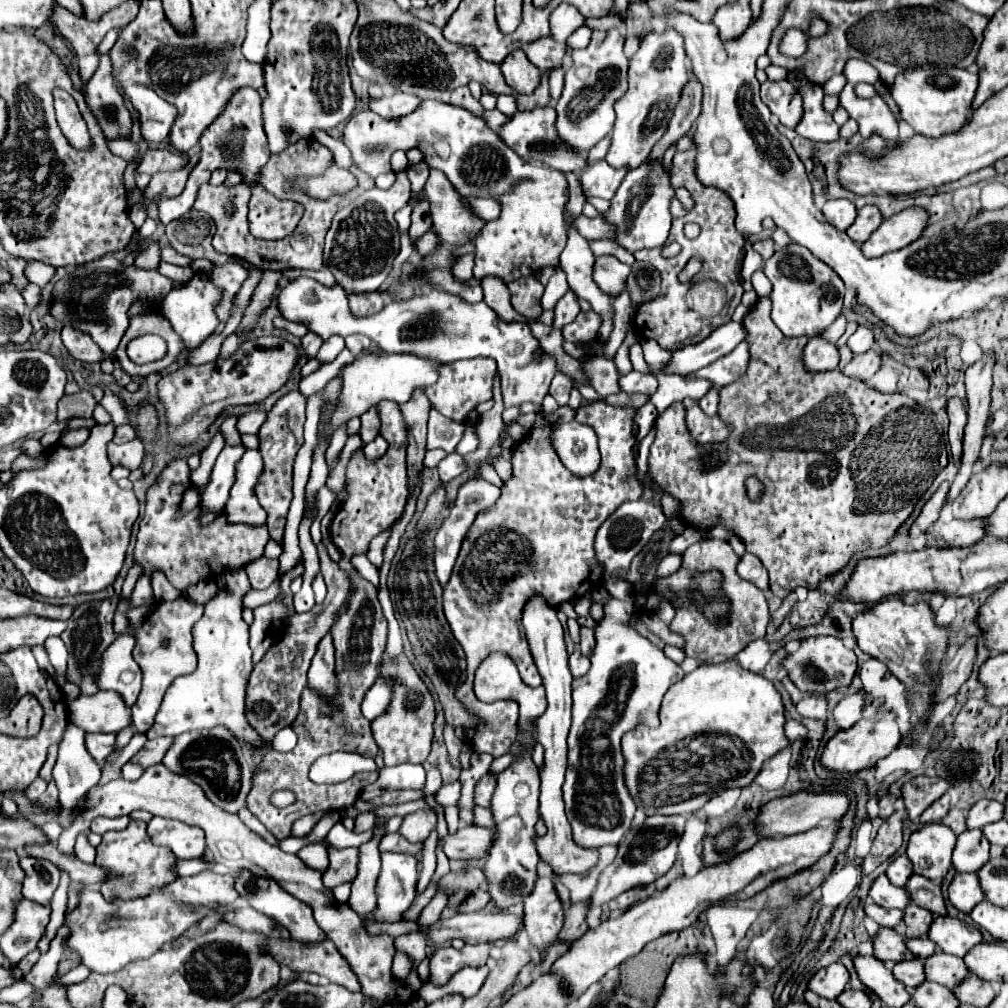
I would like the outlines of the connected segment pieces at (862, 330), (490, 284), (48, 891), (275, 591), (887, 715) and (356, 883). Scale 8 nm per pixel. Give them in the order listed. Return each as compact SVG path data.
M859 326L857 332L847 340L847 348L853 352L853 354L861 354L861 352L867 352L871 346L875 344L873 340L873 332L865 326Z
M485 276L485 280L481 280L481 288L485 292L485 302L491 306L491 310L497 310L505 322L525 322L525 318L515 314L511 308L511 294L501 278Z
M21 856L21 868L25 870L23 896L47 904L53 898L53 892L59 884L59 868L49 860L39 860L33 856Z
M279 576L276 578L275 582L269 586L269 588L263 590L249 590L243 598L243 608L249 608L249 610L255 610L257 606L267 604L273 601L280 593L279 589Z
M879 708L879 716L875 716L871 720L861 720L855 726L851 726L849 730L837 732L825 744L825 750L823 750L821 758L819 758L819 762L829 772L839 772L839 774L851 772L853 774L853 772L875 766L877 760L885 758L887 754L891 754L893 748L897 748L899 740L901 740L901 732L899 732L899 728L895 724L895 712Z
M373 838L371 842L363 844L359 848L359 864L357 864L357 876L353 880L353 888L351 888L351 896L349 896L349 906L355 912L371 912L377 906L377 876L381 870L381 858L379 852L375 848L375 842L379 842L377 838Z

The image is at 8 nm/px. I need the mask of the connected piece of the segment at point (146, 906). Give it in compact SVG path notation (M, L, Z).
M205 870L197 876L177 878L169 890L155 890L145 898L105 900L101 892L81 888L79 904L67 912L67 948L79 954L81 964L97 974L113 974L137 958L149 958L169 940L179 938L191 924L205 918L217 906L231 906L237 900L233 876Z

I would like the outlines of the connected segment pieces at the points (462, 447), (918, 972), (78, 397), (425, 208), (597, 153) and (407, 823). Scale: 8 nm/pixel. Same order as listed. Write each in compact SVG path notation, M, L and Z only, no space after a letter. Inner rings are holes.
M473 424L469 426L469 430L465 432L465 436L463 436L463 440L461 440L461 444L457 446L457 454L461 454L461 456L465 456L465 454L469 454L469 452L473 452L475 448L477 448L477 444L479 444L479 440L477 440L477 436L475 436L475 432L473 432L475 428L473 428Z
M913 958L913 960L905 960L905 962L897 962L893 966L893 976L905 984L909 990L913 990L915 986L919 986L925 980L923 974L923 962Z
M81 390L81 392L73 394L73 396L63 396L59 400L59 414L57 414L57 418L61 422L65 422L65 420L69 420L73 416L91 418L95 404L97 404L95 398L89 392L85 392L85 390Z
M423 198L413 206L413 214L411 214L411 240L419 238L423 232L427 232L431 228L431 214L429 214L429 200Z
M605 136L601 142L597 142L597 144L593 146L593 150L589 150L589 154L587 154L587 164L605 158L605 154L607 154L607 150L609 150L609 144L611 144L611 136Z
M417 810L403 818L399 834L403 834L409 842L421 842L421 840L427 840L427 836L435 828L435 824L437 824L435 812Z

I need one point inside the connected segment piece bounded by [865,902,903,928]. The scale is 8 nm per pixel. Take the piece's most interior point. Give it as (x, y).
(889, 918)

